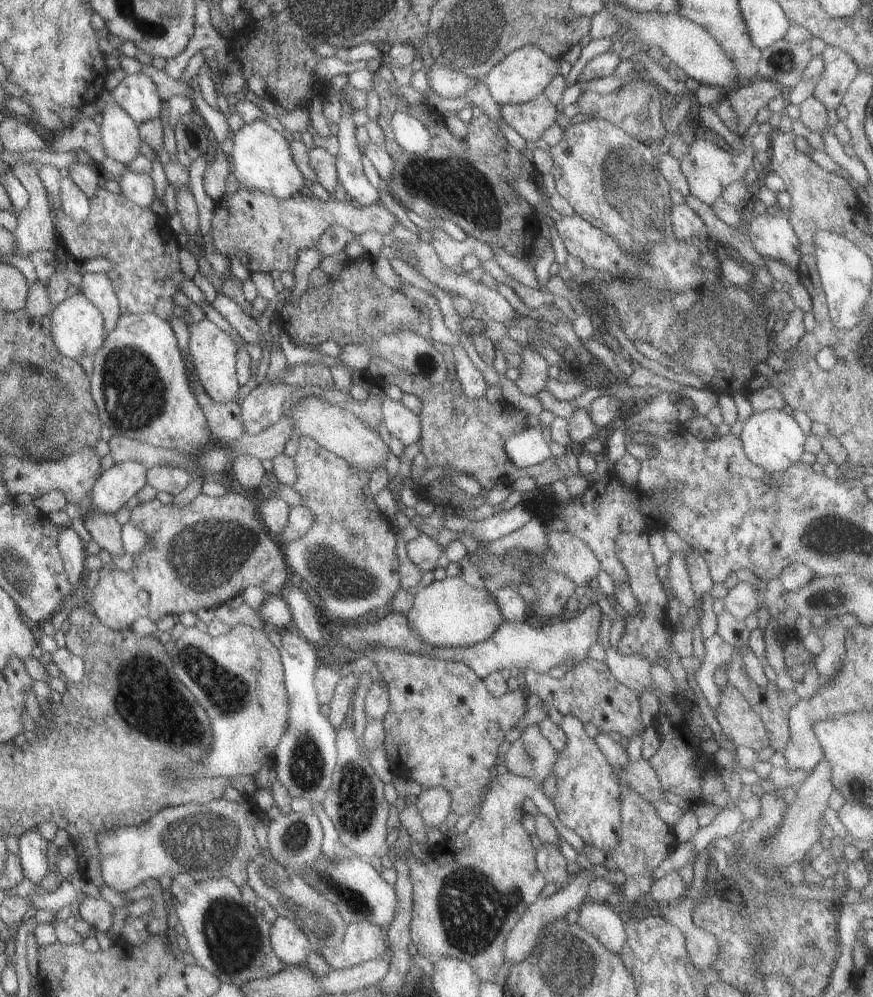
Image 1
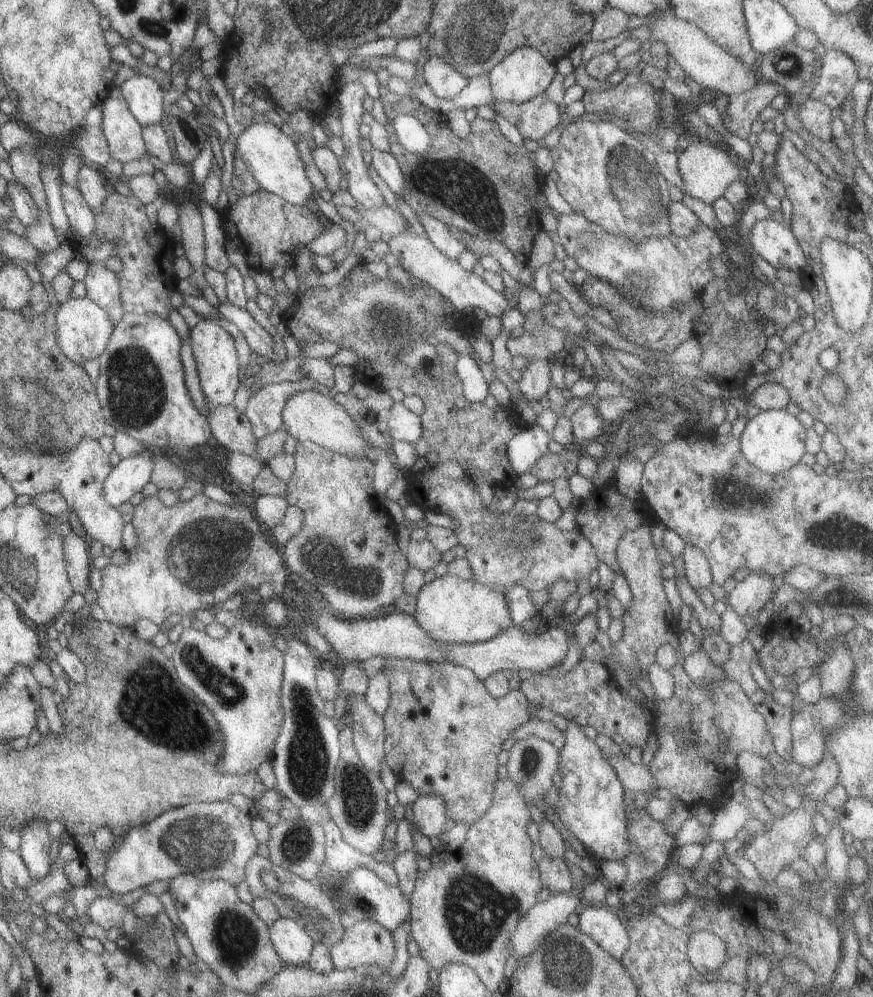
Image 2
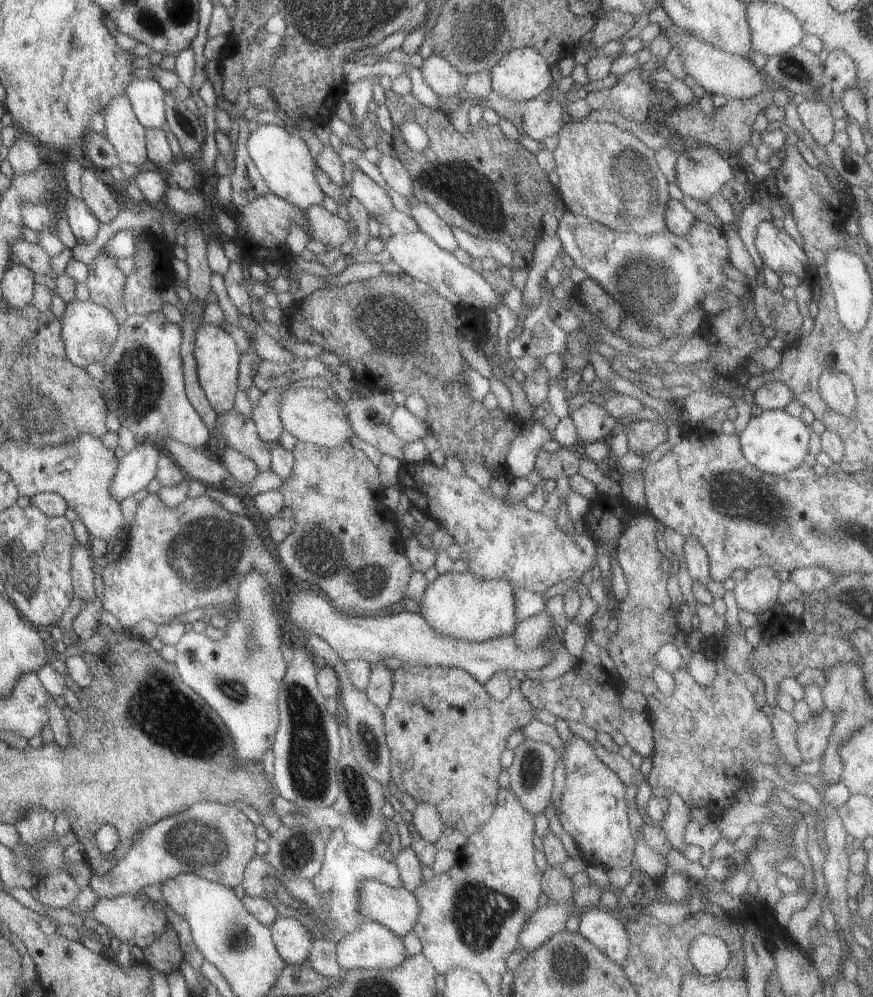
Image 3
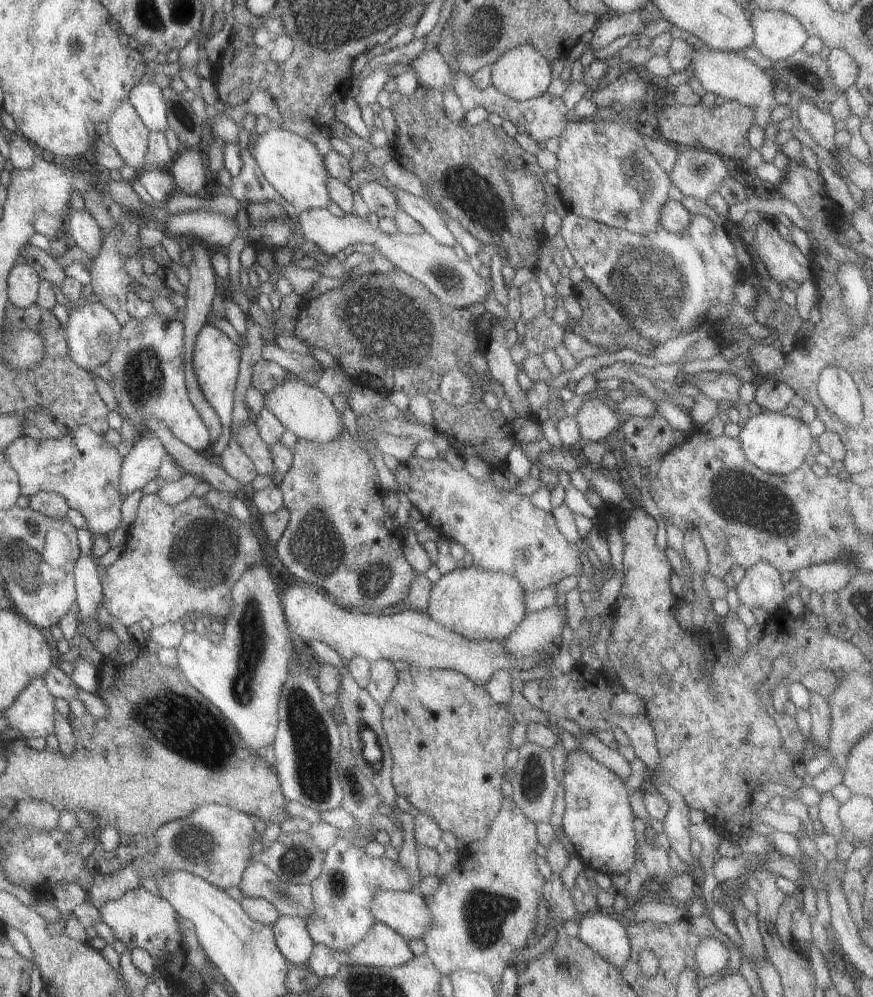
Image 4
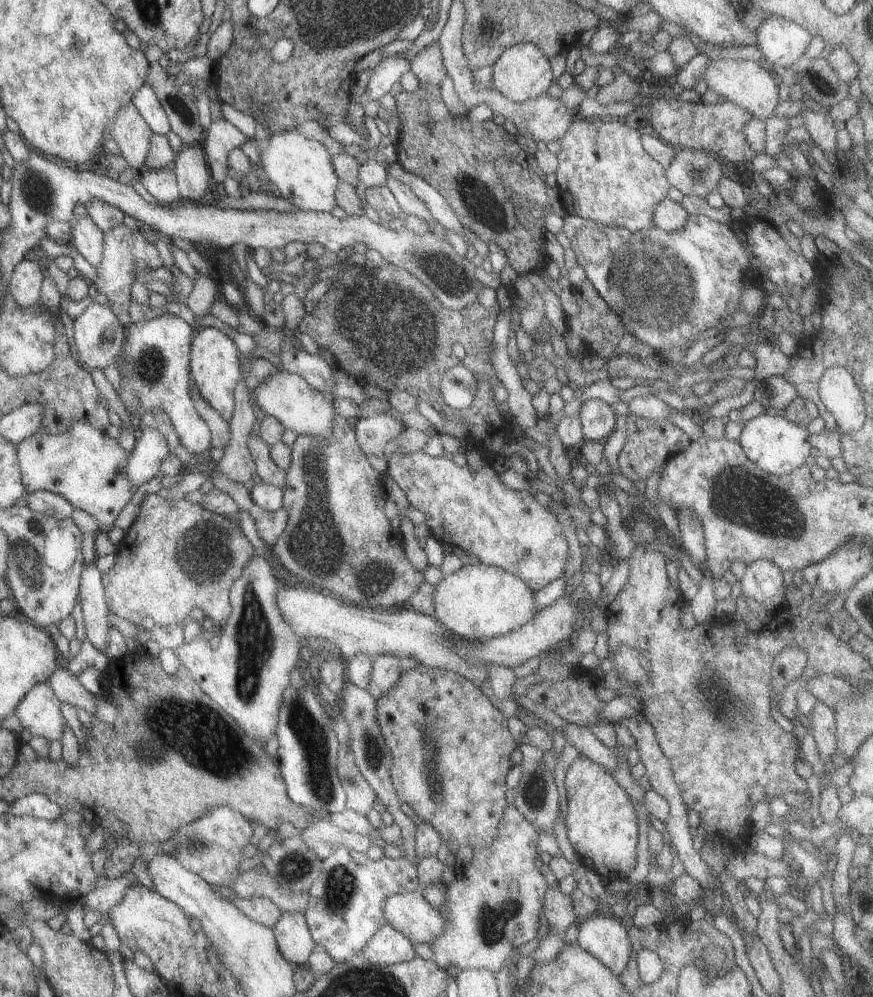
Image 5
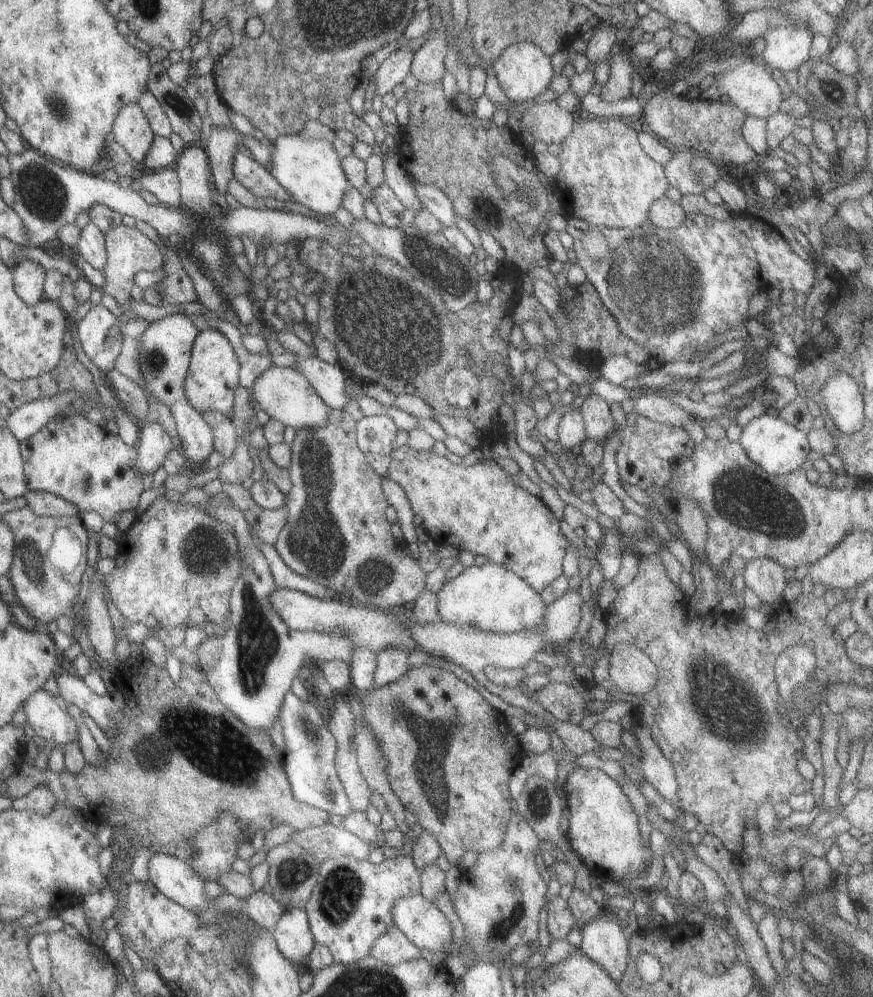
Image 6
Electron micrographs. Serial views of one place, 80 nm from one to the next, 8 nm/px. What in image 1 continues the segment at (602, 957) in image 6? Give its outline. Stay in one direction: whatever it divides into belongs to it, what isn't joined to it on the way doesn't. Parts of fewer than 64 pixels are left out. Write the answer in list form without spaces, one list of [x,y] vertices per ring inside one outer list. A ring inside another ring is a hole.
[[[585,900],[577,909],[576,924],[591,934],[603,948],[619,953],[625,944],[624,921],[621,912],[608,903]]]

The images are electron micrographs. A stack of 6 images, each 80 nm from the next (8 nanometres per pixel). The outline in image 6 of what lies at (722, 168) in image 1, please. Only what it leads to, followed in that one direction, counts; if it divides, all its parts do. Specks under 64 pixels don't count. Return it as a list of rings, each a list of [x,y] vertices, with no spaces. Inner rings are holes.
[[[677,148],[672,158],[662,166],[663,175],[668,187],[677,189],[681,195],[702,195],[705,190],[712,189],[719,178],[718,163],[707,155],[694,149]]]

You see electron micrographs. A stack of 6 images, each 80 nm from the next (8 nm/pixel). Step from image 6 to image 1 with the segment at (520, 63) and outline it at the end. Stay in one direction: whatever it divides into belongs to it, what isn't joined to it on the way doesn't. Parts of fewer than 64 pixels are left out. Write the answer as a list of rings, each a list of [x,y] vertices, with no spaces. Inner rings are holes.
[[[524,45],[522,48],[507,54],[481,78],[491,99],[499,106],[505,104],[525,103],[542,94],[543,88],[558,75],[560,60],[547,56],[535,46]]]

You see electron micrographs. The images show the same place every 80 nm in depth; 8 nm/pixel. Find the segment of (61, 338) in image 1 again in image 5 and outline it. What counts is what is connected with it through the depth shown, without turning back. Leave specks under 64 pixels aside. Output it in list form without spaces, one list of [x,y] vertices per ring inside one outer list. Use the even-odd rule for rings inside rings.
[[[90,303],[73,322],[73,346],[81,366],[88,371],[99,369],[105,371],[107,366],[114,365],[115,358],[123,344],[124,328],[107,305]]]

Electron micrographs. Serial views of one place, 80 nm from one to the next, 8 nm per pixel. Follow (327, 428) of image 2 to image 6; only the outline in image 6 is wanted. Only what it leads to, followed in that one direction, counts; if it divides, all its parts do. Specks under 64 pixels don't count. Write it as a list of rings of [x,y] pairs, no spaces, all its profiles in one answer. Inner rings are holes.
[[[270,365],[253,382],[251,396],[257,402],[257,406],[269,416],[269,419],[279,422],[283,427],[291,427],[294,430],[317,430],[319,426],[327,422],[329,409],[311,389],[309,382],[293,368]]]

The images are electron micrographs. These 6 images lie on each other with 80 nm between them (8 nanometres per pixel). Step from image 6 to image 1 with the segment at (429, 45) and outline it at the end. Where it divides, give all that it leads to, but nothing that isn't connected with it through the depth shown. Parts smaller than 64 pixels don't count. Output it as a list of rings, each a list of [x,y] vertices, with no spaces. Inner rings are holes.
[[[434,64],[427,70],[426,79],[428,90],[441,99],[459,98],[478,81],[475,78],[469,78],[469,75],[464,72]]]

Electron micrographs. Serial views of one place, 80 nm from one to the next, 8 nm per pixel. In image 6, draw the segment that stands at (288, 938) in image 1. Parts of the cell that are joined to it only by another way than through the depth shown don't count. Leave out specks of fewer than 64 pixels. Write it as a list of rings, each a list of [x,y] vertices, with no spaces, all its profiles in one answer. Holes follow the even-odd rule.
[[[285,908],[271,929],[277,951],[289,963],[304,961],[314,946],[303,909]]]

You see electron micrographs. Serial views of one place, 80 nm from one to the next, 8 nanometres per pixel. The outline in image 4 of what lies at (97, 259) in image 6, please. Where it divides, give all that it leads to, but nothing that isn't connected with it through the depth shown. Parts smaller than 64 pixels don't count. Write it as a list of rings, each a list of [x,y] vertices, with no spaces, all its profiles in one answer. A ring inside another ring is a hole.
[[[67,208],[64,230],[91,260],[99,254],[102,244],[101,231],[87,210],[72,210]]]

